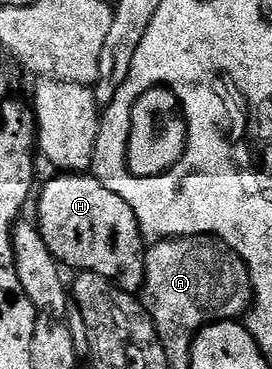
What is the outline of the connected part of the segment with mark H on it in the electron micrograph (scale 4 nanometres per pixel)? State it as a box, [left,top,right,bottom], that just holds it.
[39,174,146,294]

